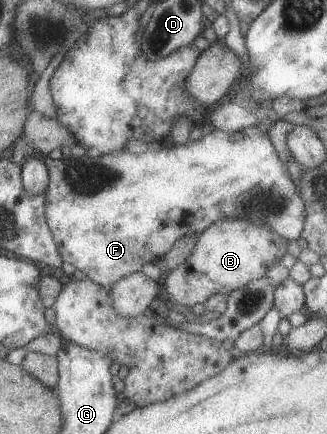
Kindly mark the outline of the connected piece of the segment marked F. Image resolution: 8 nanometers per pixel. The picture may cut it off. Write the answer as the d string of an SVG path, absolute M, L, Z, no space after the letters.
M255 126L245 127L237 132L226 133L219 129L213 129L197 139L190 141L185 145L173 143L173 147L169 150L157 149L155 152L147 150L146 152L136 155L127 151L126 148L111 154L100 155L99 157L62 157L62 159L51 159L47 155L36 154L35 158L40 159L46 166L48 172L48 185L45 190L44 215L47 226L52 234L53 242L57 247L57 252L61 257L62 262L72 264L75 269L85 273L87 279L102 287L109 288L119 279L122 279L128 274L141 270L141 266L145 262L157 262L170 248L173 243L179 238L196 233L197 235L205 230L212 222L219 219L232 219L233 217L247 217L254 223L265 225L270 231L277 233L279 236L286 238L288 241L297 240L300 236L302 226L304 225L305 207L304 202L297 196L297 190L289 177L288 172L284 172L285 166L281 164L275 153L275 148L271 145L269 137L263 135Z

